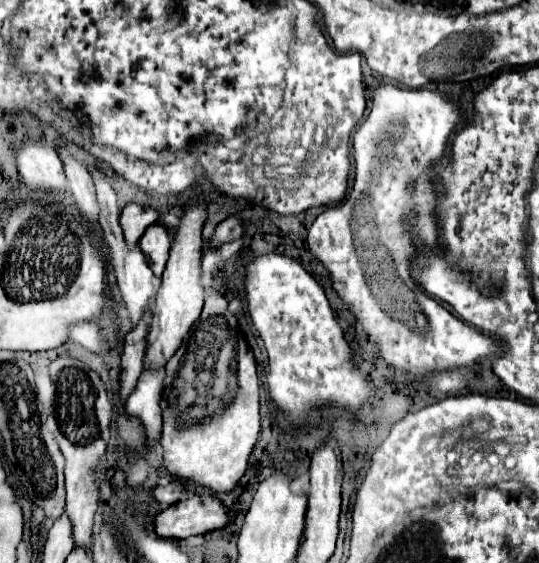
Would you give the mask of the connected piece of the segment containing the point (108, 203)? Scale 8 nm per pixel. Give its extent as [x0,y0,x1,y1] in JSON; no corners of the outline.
[90,168,154,324]

